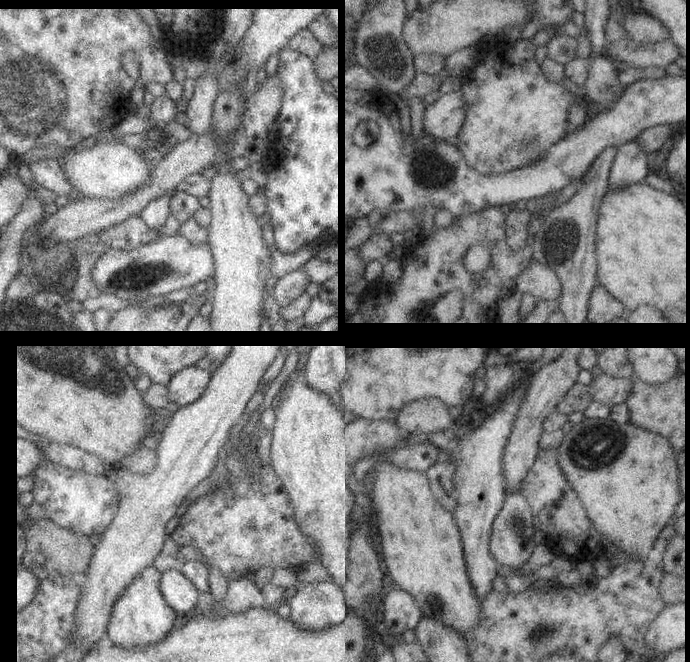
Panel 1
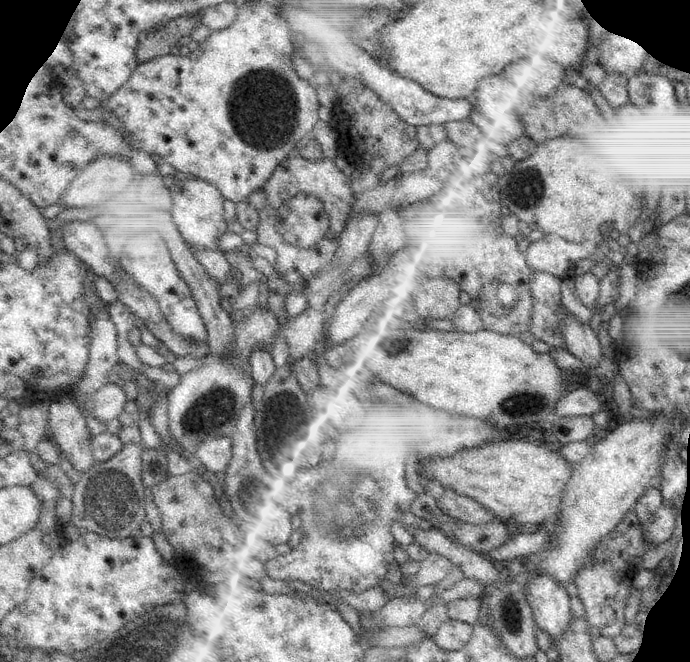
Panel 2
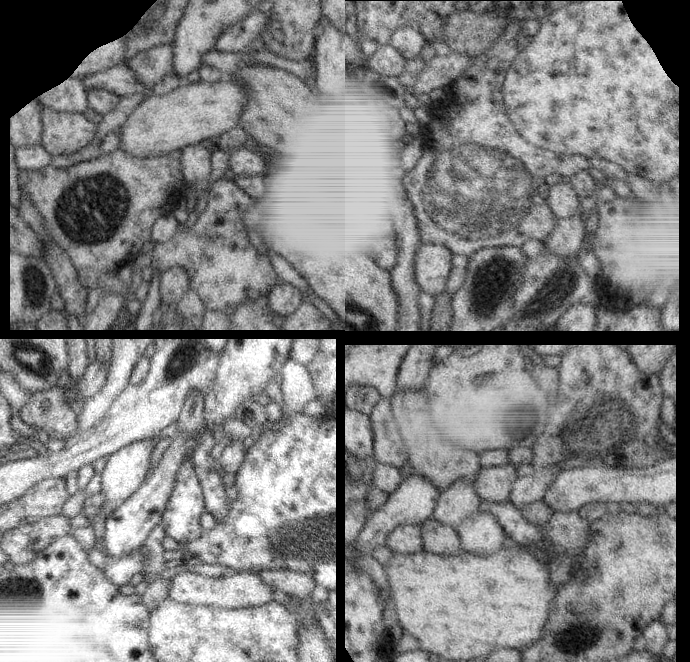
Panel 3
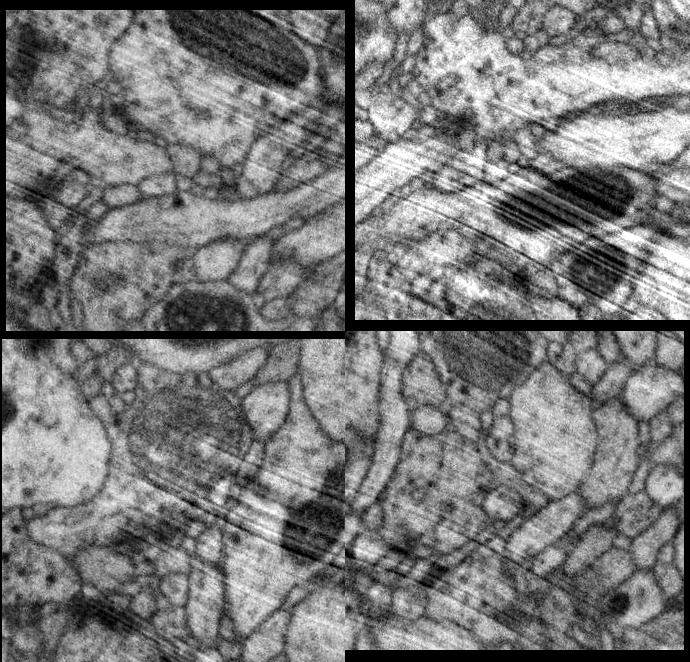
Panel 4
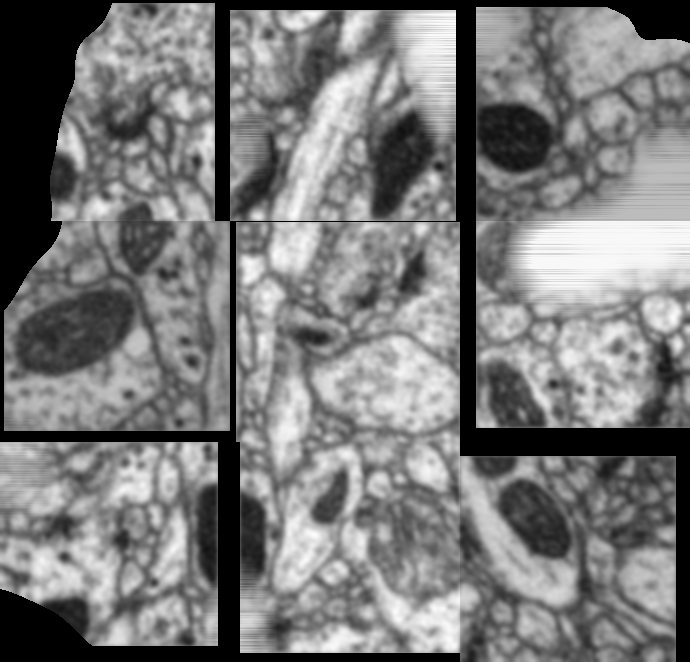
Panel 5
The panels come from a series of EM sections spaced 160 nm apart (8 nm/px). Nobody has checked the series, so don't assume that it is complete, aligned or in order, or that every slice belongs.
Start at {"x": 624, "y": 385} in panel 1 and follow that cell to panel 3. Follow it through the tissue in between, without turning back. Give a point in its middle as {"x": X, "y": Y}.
{"x": 494, "y": 485}

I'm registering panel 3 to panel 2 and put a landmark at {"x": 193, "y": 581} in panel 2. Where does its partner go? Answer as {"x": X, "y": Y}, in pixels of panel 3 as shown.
{"x": 644, "y": 192}

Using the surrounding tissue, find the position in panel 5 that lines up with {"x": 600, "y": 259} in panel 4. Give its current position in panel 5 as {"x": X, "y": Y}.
{"x": 506, "y": 133}

